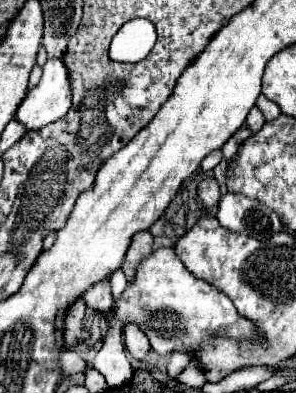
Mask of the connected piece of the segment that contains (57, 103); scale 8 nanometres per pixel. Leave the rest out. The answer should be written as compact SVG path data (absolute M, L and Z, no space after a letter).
M48 59L40 83L28 91L16 111L16 119L24 123L28 131L38 131L38 127L62 119L70 105L72 85L68 67L62 59Z

